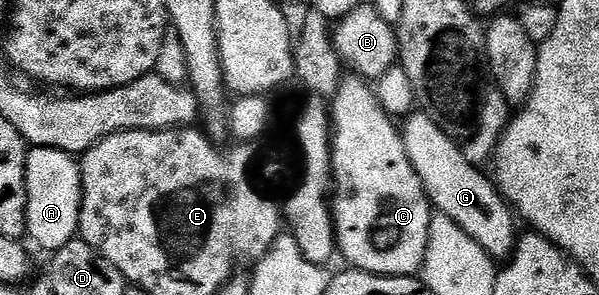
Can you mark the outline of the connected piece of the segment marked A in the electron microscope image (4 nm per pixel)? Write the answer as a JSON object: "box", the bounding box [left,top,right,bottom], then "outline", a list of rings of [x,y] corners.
{"box":[25,147,81,253],"outline":[[[33,147],[25,156],[27,213],[25,229],[43,250],[55,253],[78,238],[81,226],[81,165],[68,151]]]}

